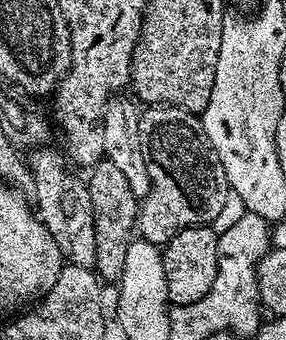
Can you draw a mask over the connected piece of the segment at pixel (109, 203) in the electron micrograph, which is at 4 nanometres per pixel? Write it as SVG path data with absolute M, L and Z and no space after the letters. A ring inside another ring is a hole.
M103 158L94 164L87 172L86 182L94 217L94 270L105 284L119 284L122 269L126 269L126 249L130 249L137 230L138 197L130 193L126 177L109 159Z

